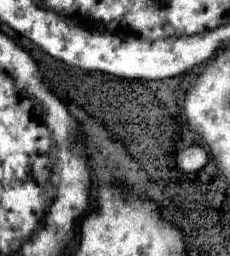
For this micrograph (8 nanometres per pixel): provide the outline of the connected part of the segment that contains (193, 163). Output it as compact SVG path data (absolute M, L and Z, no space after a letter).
M201 145L187 147L187 149L183 149L183 151L177 155L177 165L179 165L179 169L183 169L183 171L187 171L187 173L199 171L199 169L203 169L207 163L209 163L209 153L207 153L205 147L201 147Z

